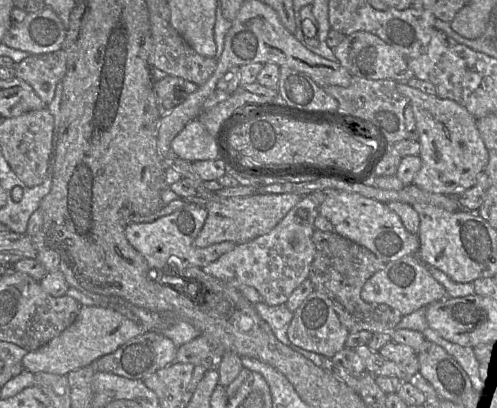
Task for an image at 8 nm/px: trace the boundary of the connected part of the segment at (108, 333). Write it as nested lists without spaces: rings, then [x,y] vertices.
[[[81,306],[75,321],[62,333],[40,348],[28,351],[22,358],[23,370],[35,374],[46,372],[67,375],[90,365],[98,358],[116,351],[132,338],[145,333],[145,328],[111,308]]]

